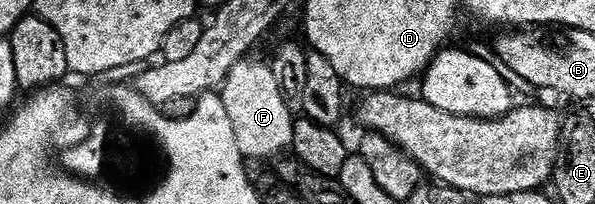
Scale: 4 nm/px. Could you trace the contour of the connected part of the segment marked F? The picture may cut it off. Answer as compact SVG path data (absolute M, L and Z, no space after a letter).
M246 58L233 67L221 85L219 95L223 106L227 106L227 118L231 118L231 126L235 130L235 142L239 142L239 150L246 161L272 161L284 153L281 152L284 148L286 151L293 147L295 113L284 101L280 82L272 67L266 61L264 64L261 60L253 59Z

